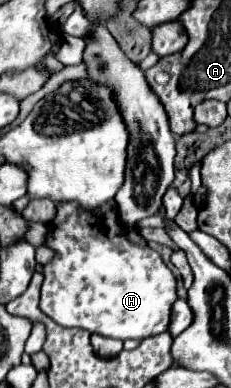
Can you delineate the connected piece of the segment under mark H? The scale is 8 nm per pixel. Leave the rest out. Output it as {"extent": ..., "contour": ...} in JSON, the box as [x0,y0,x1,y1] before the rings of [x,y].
{"extent":[39,200,177,340],"contour":[[[115,200],[109,202],[113,214],[108,219],[99,218],[95,215],[95,210],[81,210],[79,206],[75,204],[57,204],[57,216],[53,218],[53,228],[49,226],[49,234],[47,234],[47,246],[55,250],[55,258],[51,262],[47,262],[43,266],[43,286],[41,286],[41,302],[39,302],[39,308],[49,316],[53,318],[59,326],[65,326],[65,328],[85,328],[89,332],[97,332],[101,336],[107,336],[107,338],[119,338],[119,340],[127,340],[127,338],[135,338],[135,340],[141,340],[141,338],[147,338],[147,336],[153,336],[153,334],[159,334],[159,332],[165,332],[167,326],[169,326],[169,312],[171,312],[171,304],[177,300],[177,282],[175,282],[175,276],[173,272],[165,266],[165,262],[161,260],[161,256],[151,250],[151,248],[141,248],[137,244],[131,244],[125,234],[123,234],[123,226],[119,224],[119,218],[117,218],[117,203]]]}

